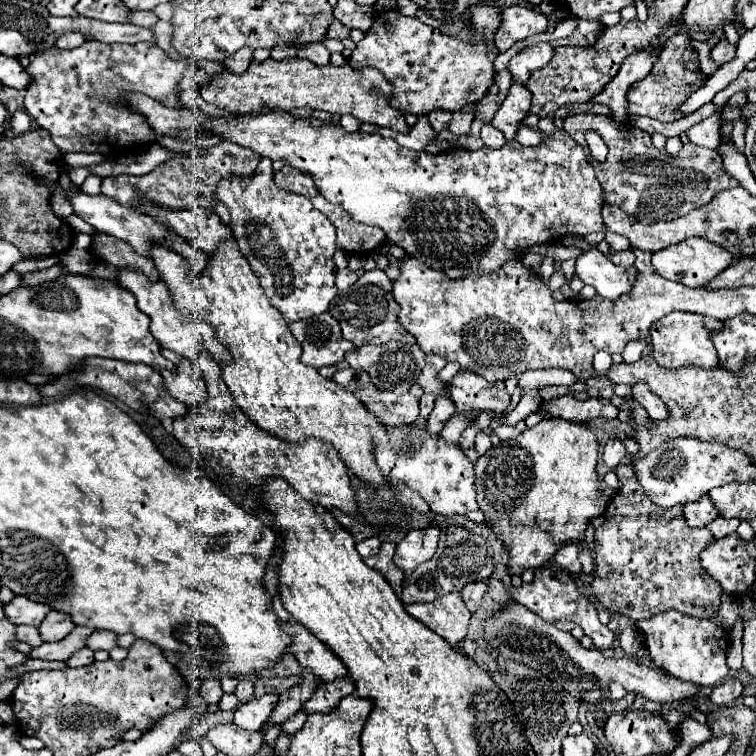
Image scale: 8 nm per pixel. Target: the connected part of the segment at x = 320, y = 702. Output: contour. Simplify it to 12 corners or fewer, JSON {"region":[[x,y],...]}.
{"region":[[350,677],[320,683],[302,713],[330,713],[354,693]]}

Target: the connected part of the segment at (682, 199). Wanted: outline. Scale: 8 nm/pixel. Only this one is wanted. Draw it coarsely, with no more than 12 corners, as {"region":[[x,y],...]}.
{"region":[[606,115],[564,119],[608,145],[594,173],[610,205],[644,225],[678,219],[738,187],[718,151],[658,151]]}

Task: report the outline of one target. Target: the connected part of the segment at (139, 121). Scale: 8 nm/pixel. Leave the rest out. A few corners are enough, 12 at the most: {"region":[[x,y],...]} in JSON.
{"region":[[154,41],[30,55],[26,111],[66,151],[156,143],[122,93],[180,103]]}

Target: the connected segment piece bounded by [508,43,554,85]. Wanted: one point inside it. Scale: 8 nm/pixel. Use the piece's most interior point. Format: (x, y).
(520, 67)

